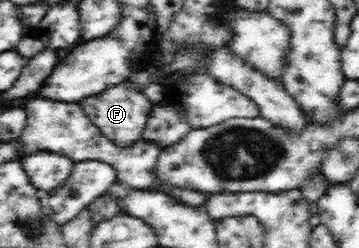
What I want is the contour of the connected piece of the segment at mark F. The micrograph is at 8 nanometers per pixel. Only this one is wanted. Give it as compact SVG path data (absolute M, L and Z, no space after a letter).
M124 80L120 84L110 85L109 88L102 90L98 96L84 97L80 104L90 122L98 126L100 132L120 148L130 148L134 146L135 141L143 140L141 130L144 128L144 116L148 116L148 98L140 94L142 91L138 89L138 84L135 84L135 81Z

